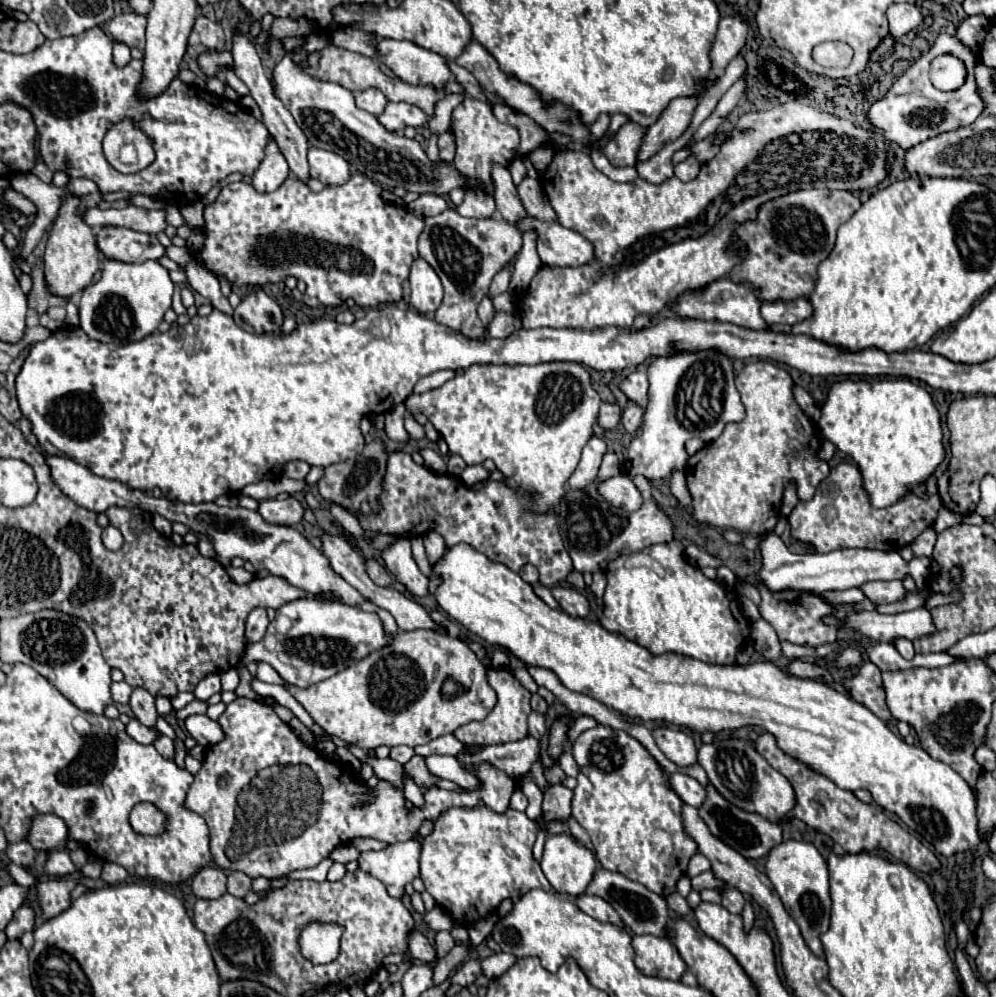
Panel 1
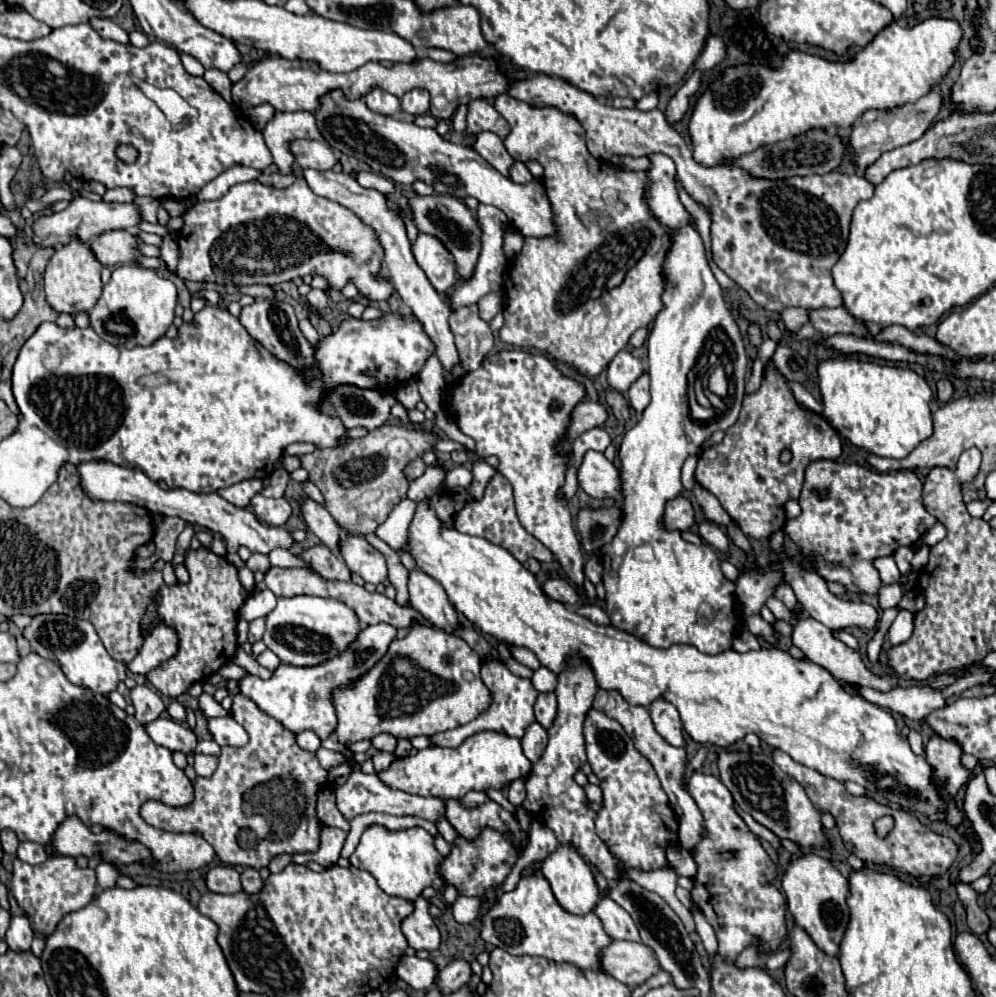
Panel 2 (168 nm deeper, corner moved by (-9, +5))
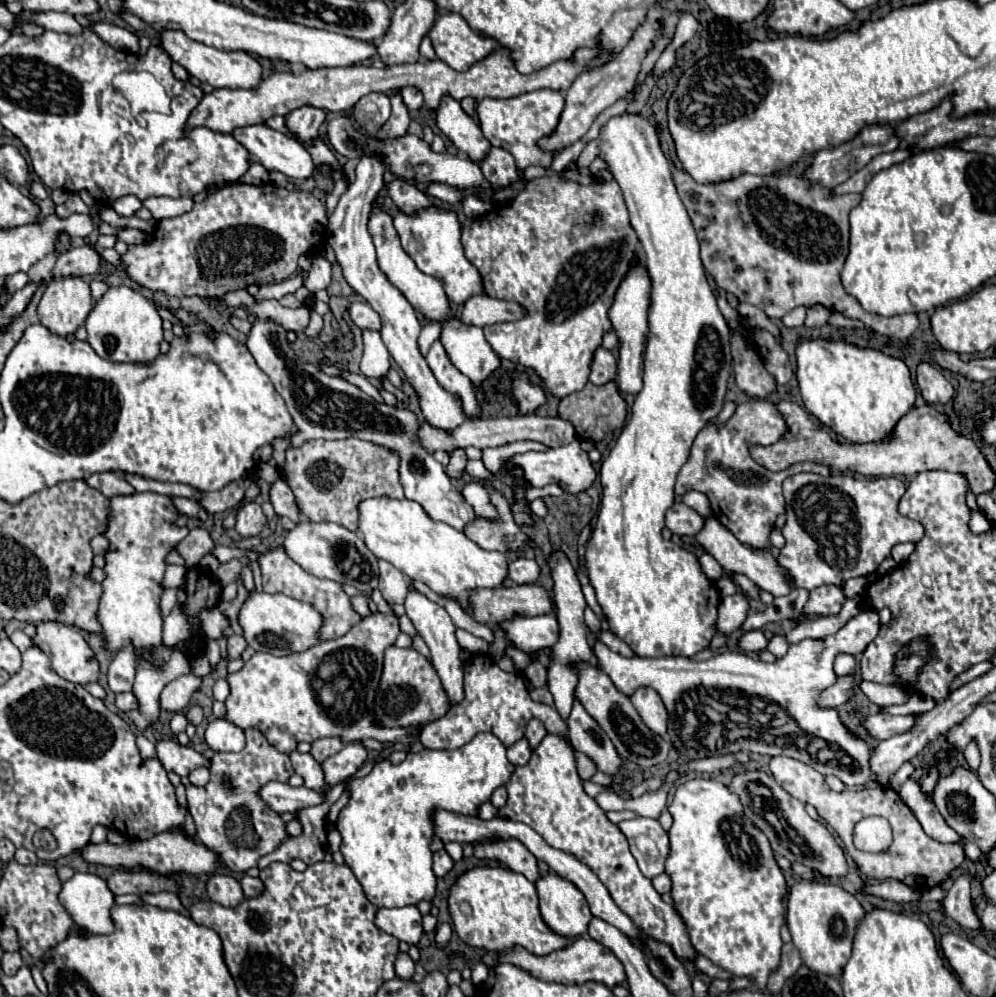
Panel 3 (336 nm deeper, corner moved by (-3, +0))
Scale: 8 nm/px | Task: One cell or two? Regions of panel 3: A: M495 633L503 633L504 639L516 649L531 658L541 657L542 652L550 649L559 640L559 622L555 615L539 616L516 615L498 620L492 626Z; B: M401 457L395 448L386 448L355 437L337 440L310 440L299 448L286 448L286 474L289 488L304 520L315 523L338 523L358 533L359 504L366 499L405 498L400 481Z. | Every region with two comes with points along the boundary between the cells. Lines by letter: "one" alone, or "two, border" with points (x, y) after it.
A: one
B: one

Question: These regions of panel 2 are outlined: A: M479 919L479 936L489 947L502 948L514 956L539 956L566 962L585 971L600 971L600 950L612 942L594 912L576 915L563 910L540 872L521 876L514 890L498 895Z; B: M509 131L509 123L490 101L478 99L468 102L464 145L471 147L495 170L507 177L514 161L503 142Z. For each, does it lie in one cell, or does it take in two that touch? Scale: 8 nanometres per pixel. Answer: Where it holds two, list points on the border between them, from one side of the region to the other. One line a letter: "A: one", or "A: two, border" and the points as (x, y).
A: one
B: two, border (502, 139), (492, 131), (479, 131), (474, 136), (471, 146)

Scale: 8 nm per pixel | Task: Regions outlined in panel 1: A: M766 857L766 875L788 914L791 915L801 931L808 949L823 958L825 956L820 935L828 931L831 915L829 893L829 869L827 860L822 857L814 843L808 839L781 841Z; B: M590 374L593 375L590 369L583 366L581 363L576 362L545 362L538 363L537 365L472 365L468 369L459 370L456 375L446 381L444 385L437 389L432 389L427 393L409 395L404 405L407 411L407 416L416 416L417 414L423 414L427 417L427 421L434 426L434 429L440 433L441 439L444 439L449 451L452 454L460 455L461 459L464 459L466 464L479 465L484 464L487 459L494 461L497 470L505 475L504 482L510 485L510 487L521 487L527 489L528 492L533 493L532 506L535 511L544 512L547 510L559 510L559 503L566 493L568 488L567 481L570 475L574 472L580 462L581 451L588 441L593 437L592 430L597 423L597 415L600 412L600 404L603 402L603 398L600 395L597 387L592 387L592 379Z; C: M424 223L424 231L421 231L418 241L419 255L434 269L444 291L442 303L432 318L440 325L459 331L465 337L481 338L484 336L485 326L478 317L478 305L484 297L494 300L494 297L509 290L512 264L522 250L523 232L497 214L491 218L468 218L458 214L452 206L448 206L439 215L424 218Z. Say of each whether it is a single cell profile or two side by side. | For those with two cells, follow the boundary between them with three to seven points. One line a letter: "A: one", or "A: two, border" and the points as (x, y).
A: one
B: one
C: two, border (511, 265), (503, 268), (493, 277), (488, 287), (487, 296)

